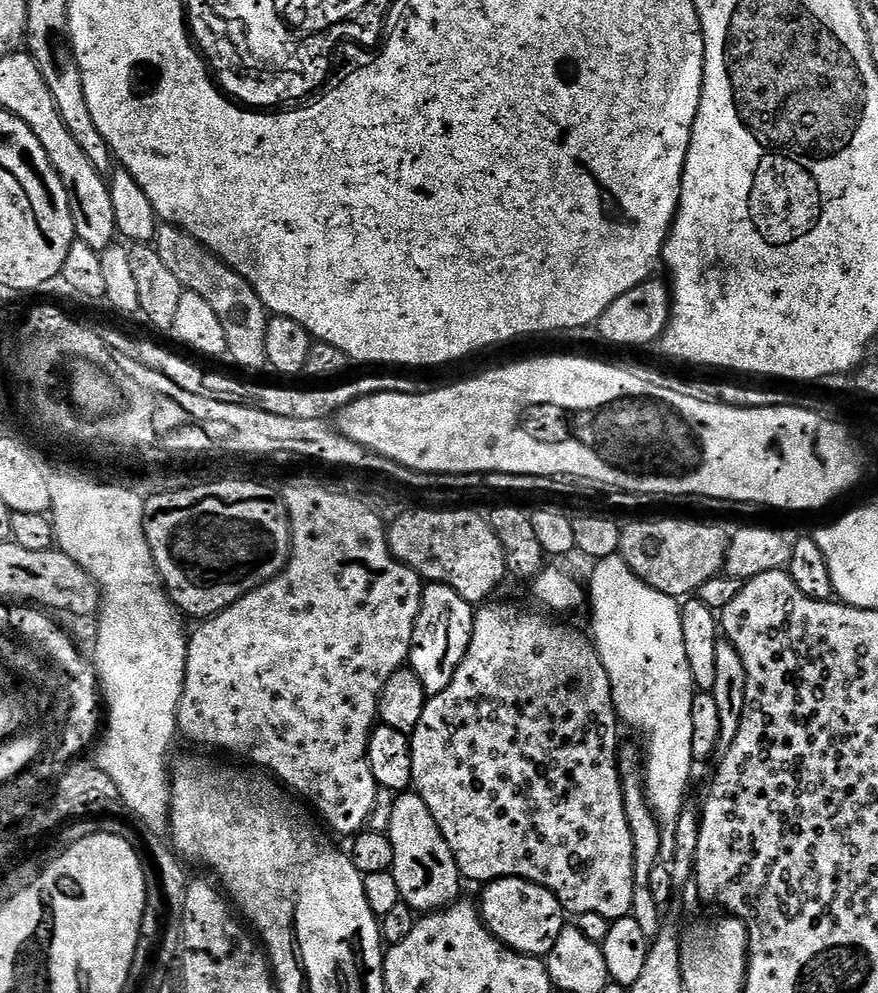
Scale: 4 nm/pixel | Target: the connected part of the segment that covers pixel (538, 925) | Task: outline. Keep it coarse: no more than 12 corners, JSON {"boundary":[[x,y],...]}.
{"boundary":[[517,876],[489,881],[488,927],[528,956],[551,955],[566,927],[555,892]]}

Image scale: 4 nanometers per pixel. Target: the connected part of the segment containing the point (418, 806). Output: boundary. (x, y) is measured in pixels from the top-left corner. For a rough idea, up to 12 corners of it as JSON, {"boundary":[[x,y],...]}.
{"boundary":[[399,793],[403,903],[431,914],[461,899],[460,864],[430,806]]}

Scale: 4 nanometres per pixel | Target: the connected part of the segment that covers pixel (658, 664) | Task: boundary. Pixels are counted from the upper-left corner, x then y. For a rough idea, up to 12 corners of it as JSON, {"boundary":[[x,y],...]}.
{"boundary":[[595,561],[592,632],[646,798],[686,808],[698,685],[677,597]]}

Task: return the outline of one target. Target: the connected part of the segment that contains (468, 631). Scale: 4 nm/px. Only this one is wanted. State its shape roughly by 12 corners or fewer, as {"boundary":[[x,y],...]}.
{"boundary":[[429,583],[410,667],[446,690],[468,654],[476,612],[449,584]]}

